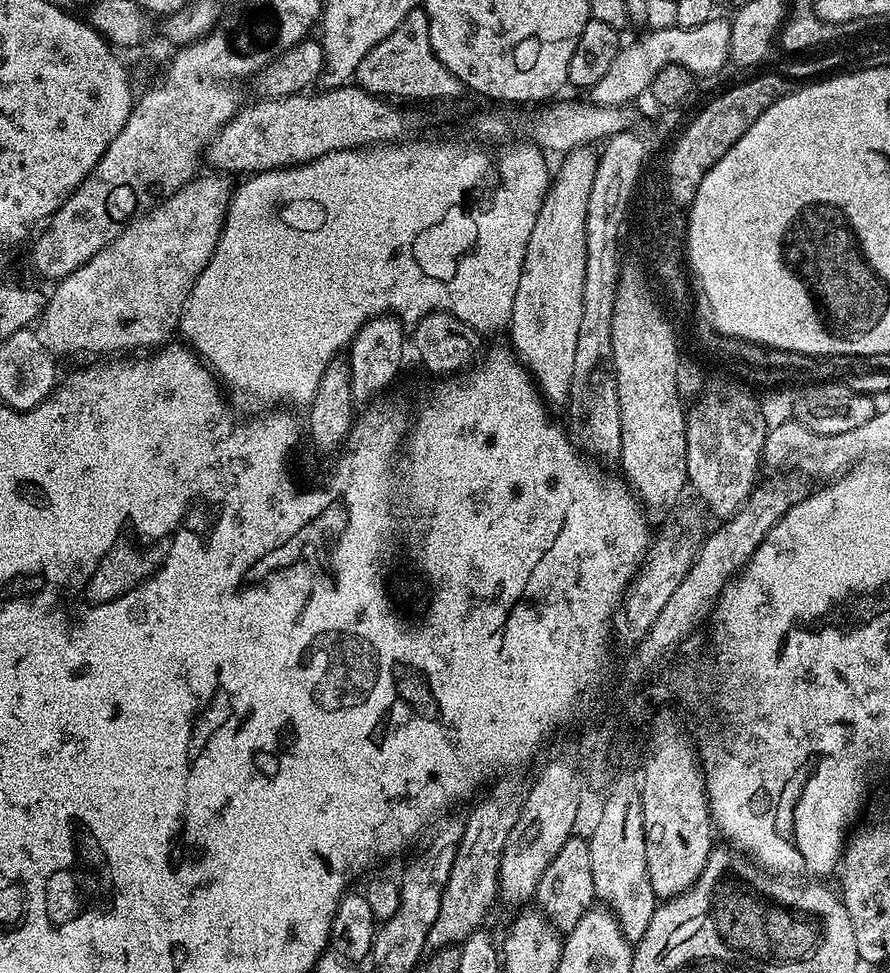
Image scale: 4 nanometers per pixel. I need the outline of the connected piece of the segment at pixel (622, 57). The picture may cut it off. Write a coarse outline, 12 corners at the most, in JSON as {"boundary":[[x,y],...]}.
{"boundary":[[730,23],[648,30],[625,43],[590,89],[602,107],[631,105],[662,66],[693,77],[729,63]]}

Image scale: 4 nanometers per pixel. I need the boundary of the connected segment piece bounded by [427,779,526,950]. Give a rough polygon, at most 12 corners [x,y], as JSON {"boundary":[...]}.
{"boundary":[[497,779],[468,816],[427,947],[463,944],[498,900],[526,784]]}

